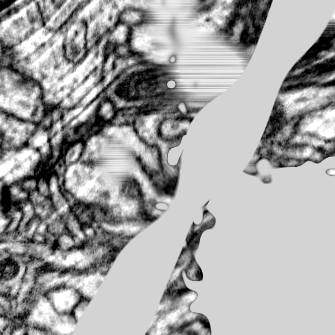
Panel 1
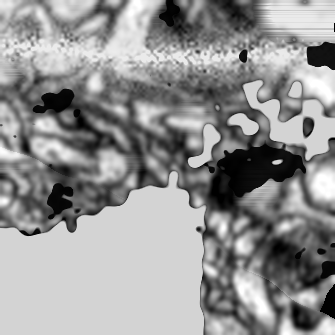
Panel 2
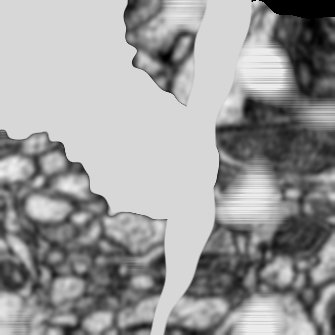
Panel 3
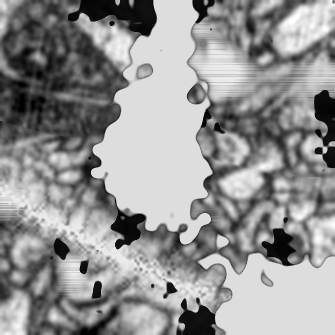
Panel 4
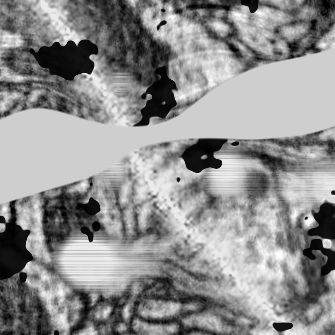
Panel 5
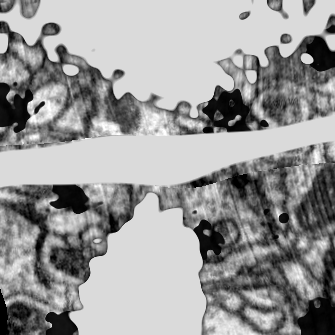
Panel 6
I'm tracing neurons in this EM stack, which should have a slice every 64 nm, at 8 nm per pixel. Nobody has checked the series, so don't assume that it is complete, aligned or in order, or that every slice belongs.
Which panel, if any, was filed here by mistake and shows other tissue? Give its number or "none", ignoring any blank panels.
none

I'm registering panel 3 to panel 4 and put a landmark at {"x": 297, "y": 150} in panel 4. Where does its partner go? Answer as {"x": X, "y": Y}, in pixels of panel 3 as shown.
{"x": 32, "y": 171}

